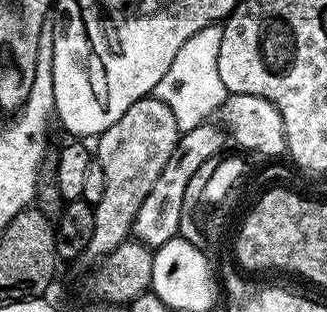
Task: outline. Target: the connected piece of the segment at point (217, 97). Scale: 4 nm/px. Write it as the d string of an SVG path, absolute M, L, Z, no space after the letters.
M217 24L195 32L195 36L175 52L171 68L167 68L167 72L163 72L163 80L159 80L155 97L175 112L175 120L183 132L210 121L225 102L227 91L219 76L219 44L222 40L223 32Z

